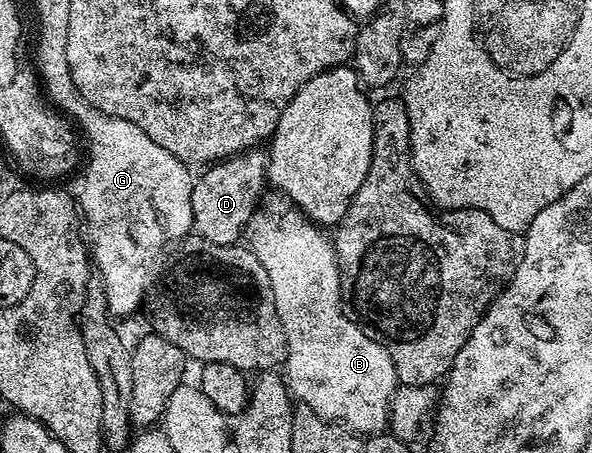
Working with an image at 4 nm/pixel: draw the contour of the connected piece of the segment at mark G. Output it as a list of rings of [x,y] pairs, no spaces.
[[[36,36],[35,47],[35,70],[43,84],[44,94],[58,112],[66,116],[74,115],[78,123],[76,126],[81,126],[89,138],[89,164],[81,179],[81,192],[76,192],[75,199],[83,212],[83,227],[91,244],[91,263],[103,281],[110,316],[133,315],[137,306],[146,302],[155,276],[162,270],[161,258],[172,249],[173,243],[190,234],[193,225],[191,193],[195,182],[194,172],[189,172],[192,170],[179,161],[179,157],[167,153],[163,145],[155,145],[155,141],[151,141],[143,129],[131,125],[131,121],[103,114],[77,93],[77,87],[71,81],[71,69],[67,65],[67,39],[42,39]]]

